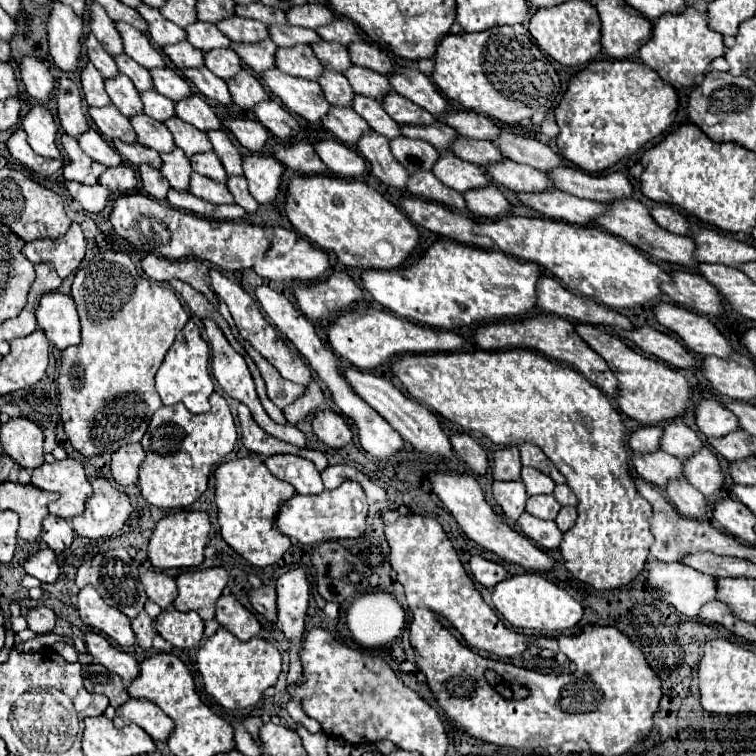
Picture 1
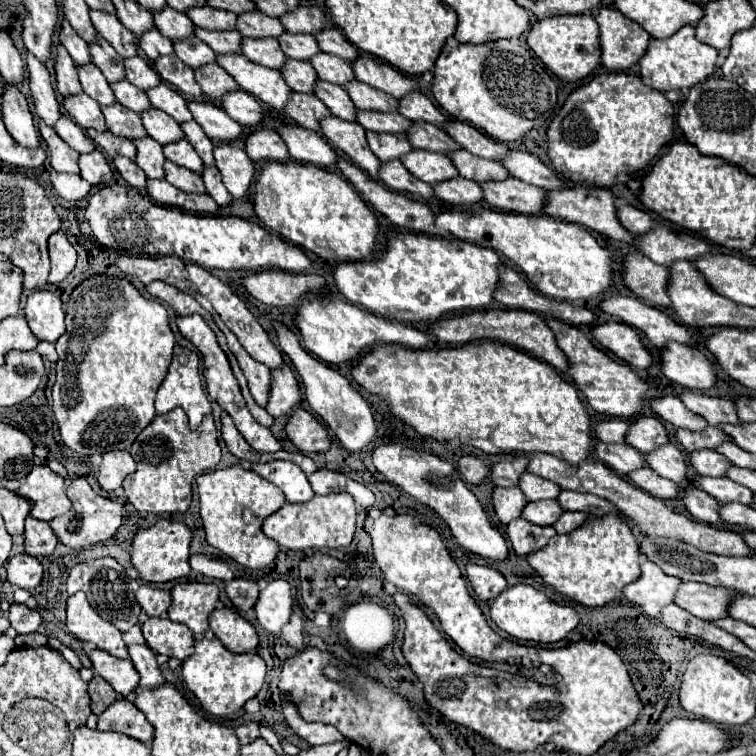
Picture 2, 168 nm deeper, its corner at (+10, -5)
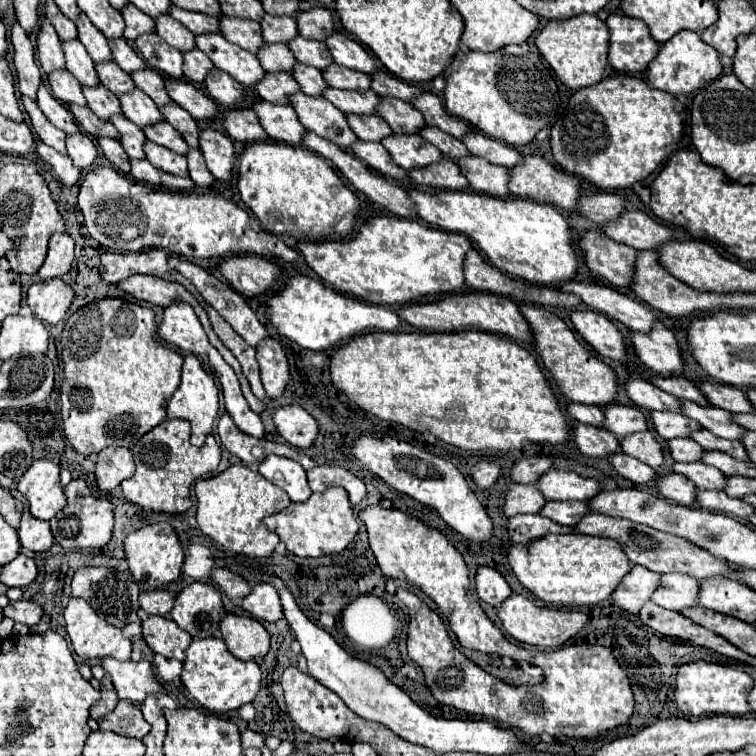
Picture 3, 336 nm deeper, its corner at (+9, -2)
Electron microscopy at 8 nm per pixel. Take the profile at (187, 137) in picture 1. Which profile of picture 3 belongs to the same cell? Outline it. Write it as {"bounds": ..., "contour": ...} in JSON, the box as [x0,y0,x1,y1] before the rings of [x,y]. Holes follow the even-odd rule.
{"bounds":[119,87,163,127],"contour":[[[137,87],[133,91],[129,91],[129,93],[119,95],[119,103],[121,103],[123,115],[129,121],[133,121],[135,125],[139,125],[139,127],[163,121],[159,107],[153,101],[149,101],[149,95],[145,95]]]}

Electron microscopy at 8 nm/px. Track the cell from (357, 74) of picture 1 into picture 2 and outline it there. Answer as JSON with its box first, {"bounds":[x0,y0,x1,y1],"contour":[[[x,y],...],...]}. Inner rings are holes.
{"bounds":[310,52,356,86],"contour":[[[322,52],[320,56],[314,56],[310,62],[312,62],[312,66],[316,68],[316,74],[318,74],[322,80],[330,82],[330,84],[344,86],[344,84],[356,80],[352,66],[350,66],[348,62],[336,58],[336,56],[332,56],[332,54],[324,54],[324,52]]]}

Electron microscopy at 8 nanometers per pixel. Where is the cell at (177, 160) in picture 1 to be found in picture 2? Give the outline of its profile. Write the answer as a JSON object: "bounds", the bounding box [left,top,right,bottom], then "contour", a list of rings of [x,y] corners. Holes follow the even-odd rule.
{"bounds":[134,138,166,180],"contour":[[[144,138],[144,140],[136,140],[134,142],[136,148],[138,148],[138,154],[136,154],[136,164],[146,172],[148,178],[154,178],[154,180],[164,180],[166,174],[164,174],[164,152],[162,152],[162,146],[152,140],[152,138]]]}

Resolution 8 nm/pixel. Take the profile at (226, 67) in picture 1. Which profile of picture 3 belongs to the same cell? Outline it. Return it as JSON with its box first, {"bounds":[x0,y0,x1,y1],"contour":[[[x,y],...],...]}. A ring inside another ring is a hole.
{"bounds":[155,15,195,51],"contour":[[[159,15],[155,19],[155,33],[179,51],[189,51],[195,47],[195,35],[169,15]]]}

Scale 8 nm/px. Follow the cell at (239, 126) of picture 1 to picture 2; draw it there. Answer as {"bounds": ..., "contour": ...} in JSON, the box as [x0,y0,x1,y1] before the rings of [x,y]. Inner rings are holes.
{"bounds":[188,102,244,142],"contour":[[[188,102],[194,120],[202,126],[202,130],[216,142],[234,142],[244,134],[244,126],[232,120],[222,108],[204,102]]]}

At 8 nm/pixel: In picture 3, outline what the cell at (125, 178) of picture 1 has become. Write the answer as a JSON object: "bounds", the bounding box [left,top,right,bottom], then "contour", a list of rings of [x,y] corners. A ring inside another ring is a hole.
{"bounds":[65,133,97,169],"contour":[[[73,133],[73,135],[67,135],[65,139],[67,143],[67,153],[69,157],[73,159],[73,163],[79,167],[79,169],[89,169],[97,157],[97,149],[95,149],[95,143],[91,137],[87,137],[85,133]]]}

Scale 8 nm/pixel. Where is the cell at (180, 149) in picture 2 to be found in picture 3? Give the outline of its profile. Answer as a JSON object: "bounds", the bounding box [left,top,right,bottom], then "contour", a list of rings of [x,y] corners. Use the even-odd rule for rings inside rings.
{"bounds":[143,121,189,155],"contour":[[[167,121],[147,125],[147,127],[143,127],[143,133],[149,141],[155,141],[157,145],[163,145],[163,147],[175,151],[175,153],[185,155],[185,149],[189,149],[189,145],[185,145],[183,137]]]}

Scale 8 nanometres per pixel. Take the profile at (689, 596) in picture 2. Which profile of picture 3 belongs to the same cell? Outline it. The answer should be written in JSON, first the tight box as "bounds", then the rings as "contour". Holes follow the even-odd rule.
{"bounds":[651,573,697,609],"contour":[[[665,573],[657,591],[651,595],[651,601],[665,609],[683,609],[693,607],[697,599],[697,581],[683,573]]]}

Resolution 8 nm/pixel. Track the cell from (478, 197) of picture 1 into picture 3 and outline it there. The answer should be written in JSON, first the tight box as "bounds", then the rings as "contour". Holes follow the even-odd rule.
{"bounds":[407,161,467,191],"contour":[[[437,161],[419,169],[411,169],[407,171],[409,177],[419,183],[419,185],[429,185],[435,189],[453,189],[453,191],[461,191],[467,189],[467,181],[465,177],[461,177],[461,171],[457,169],[457,165],[453,161]]]}

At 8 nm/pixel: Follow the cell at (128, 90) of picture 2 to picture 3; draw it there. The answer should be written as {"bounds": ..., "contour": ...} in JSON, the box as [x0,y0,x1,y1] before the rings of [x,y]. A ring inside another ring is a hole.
{"bounds":[95,61,135,95],"contour":[[[115,61],[95,63],[95,71],[97,71],[97,77],[99,77],[101,85],[105,85],[107,89],[111,89],[115,95],[129,93],[129,89],[135,87],[133,81],[131,81],[131,77]]]}

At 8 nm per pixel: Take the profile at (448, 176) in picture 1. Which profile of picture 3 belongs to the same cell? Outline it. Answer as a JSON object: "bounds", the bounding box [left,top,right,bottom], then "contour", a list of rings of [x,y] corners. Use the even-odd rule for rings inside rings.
{"bounds":[381,133,441,171],"contour":[[[393,133],[381,139],[381,145],[389,151],[391,159],[405,171],[425,167],[441,159],[441,151],[429,145],[421,135],[399,135]]]}

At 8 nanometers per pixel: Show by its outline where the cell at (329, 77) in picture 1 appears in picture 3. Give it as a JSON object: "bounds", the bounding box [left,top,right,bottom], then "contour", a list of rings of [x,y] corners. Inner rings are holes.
{"bounds":[255,43,295,73],"contour":[[[263,43],[255,55],[265,71],[289,73],[289,69],[295,65],[295,57],[289,53],[289,47],[285,43]]]}

